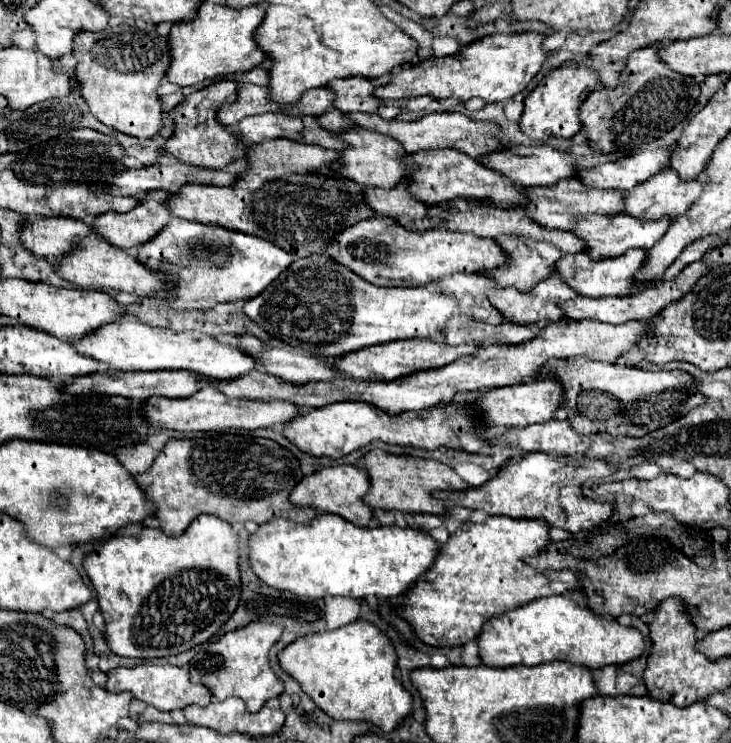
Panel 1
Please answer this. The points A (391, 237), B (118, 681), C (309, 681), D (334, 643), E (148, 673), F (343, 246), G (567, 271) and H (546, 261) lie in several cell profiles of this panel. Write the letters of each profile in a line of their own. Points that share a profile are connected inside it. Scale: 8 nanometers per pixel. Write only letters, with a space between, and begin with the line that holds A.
A F
B E
C D
G
H

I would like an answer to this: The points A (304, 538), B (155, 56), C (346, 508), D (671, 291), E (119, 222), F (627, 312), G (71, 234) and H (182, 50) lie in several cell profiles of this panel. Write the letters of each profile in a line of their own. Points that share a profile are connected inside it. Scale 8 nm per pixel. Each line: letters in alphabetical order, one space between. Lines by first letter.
A
B
C
D F
E
G
H

